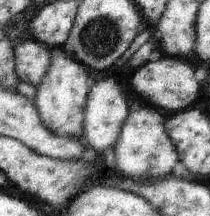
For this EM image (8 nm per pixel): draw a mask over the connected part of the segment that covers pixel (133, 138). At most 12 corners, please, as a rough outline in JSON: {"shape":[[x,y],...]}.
{"shape":[[130,111],[114,147],[122,177],[172,175],[179,161],[167,115]]}

